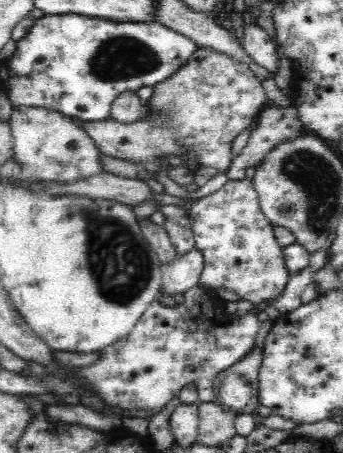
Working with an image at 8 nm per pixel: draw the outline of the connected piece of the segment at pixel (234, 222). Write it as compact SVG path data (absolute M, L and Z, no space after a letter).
M246 178L228 181L220 190L195 200L187 214L195 238L195 249L200 251L204 260L199 277L202 290L216 291L222 287L233 291L238 299L263 309L268 315L268 321L274 323L281 315L275 308L275 301L284 291L290 275L286 269L284 249L275 239L274 226L259 206L259 193L254 189L254 183Z

